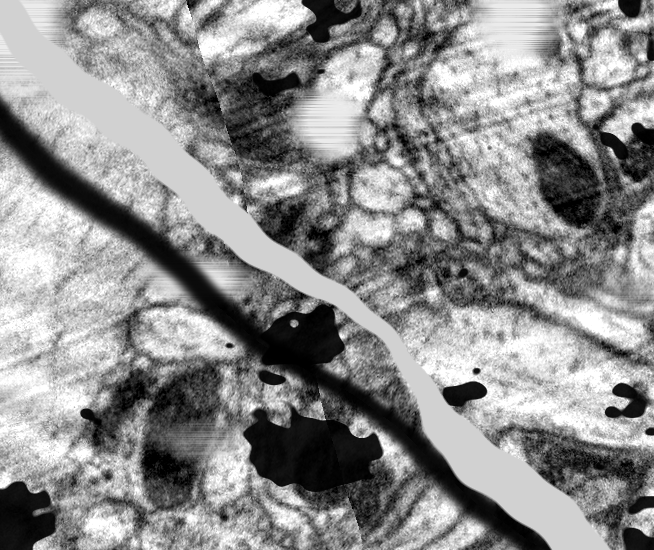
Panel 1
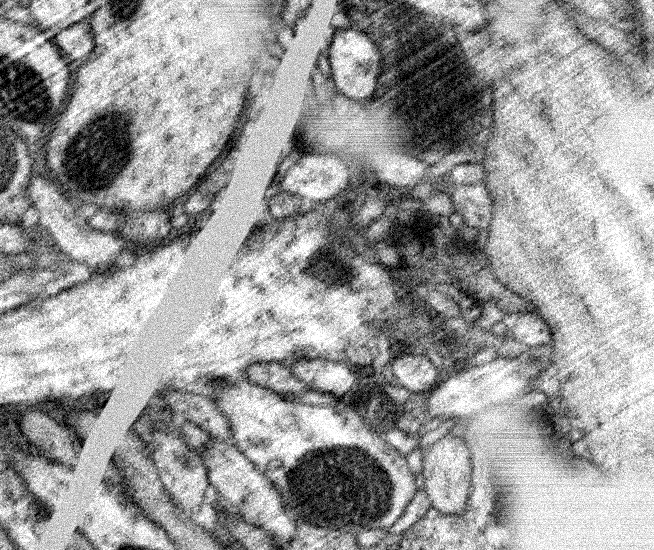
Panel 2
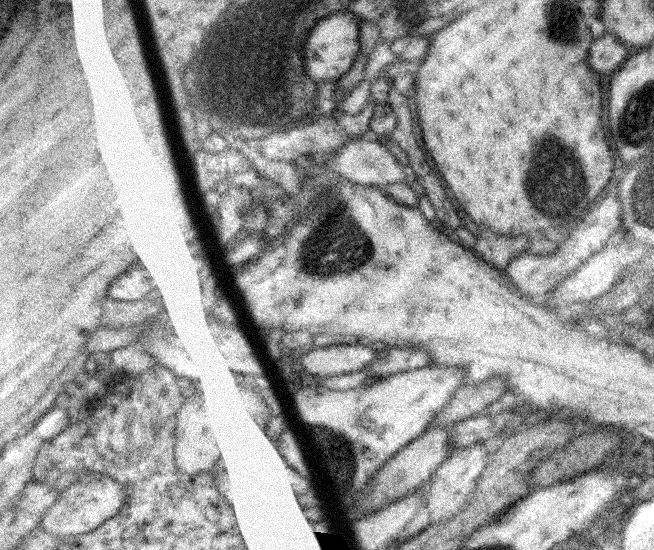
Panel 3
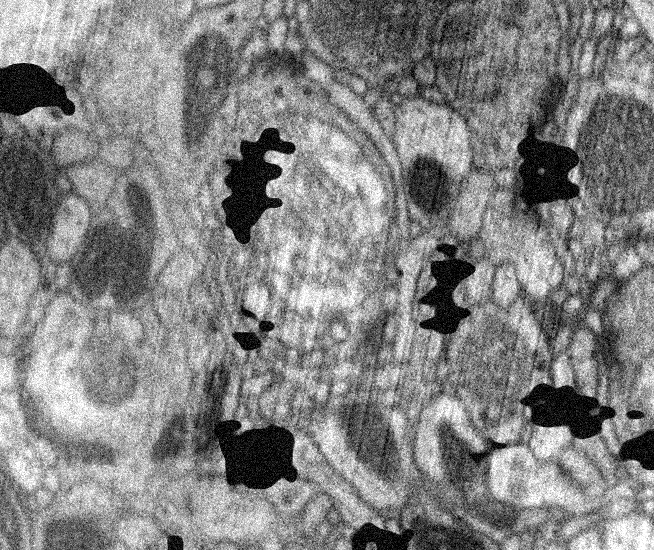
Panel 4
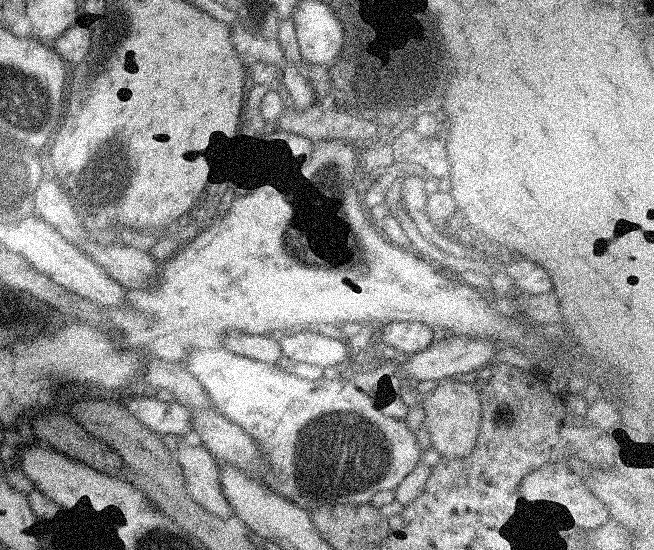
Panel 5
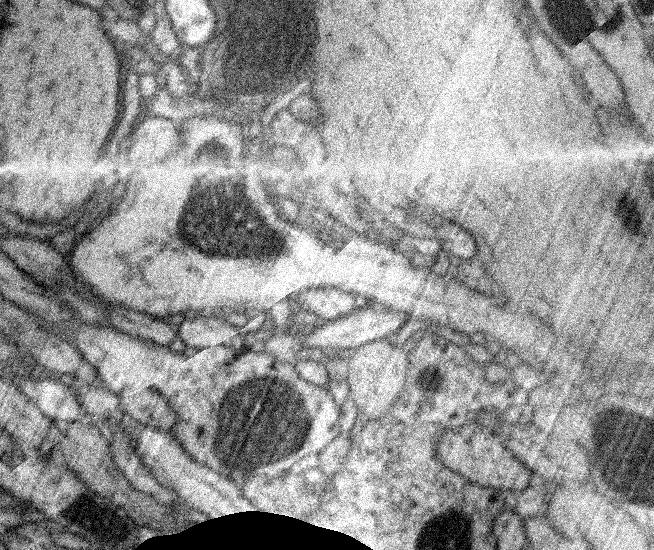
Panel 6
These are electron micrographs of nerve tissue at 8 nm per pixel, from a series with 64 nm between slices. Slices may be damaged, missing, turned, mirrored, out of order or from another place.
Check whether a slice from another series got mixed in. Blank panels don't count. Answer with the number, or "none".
4

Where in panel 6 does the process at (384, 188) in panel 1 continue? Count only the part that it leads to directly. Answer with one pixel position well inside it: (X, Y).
(155, 138)

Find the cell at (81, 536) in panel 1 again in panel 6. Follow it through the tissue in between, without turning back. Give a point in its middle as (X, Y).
(475, 451)

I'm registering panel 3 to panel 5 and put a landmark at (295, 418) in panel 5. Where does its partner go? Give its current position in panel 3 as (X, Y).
(357, 430)

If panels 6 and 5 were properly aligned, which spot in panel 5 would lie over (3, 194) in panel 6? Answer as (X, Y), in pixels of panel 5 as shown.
(106, 208)

